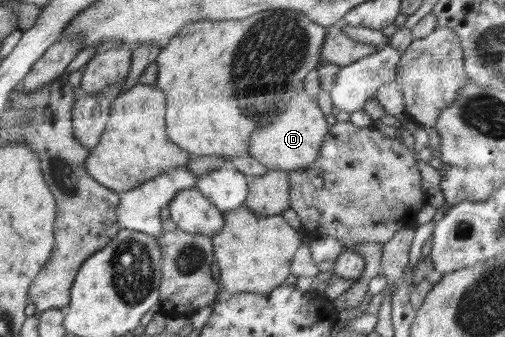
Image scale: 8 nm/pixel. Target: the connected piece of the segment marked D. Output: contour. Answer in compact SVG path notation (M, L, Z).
M303 88L291 97L287 110L277 114L277 118L267 128L259 127L250 134L246 154L255 157L255 160L273 170L289 172L296 168L308 167L319 156L329 127L316 100Z

